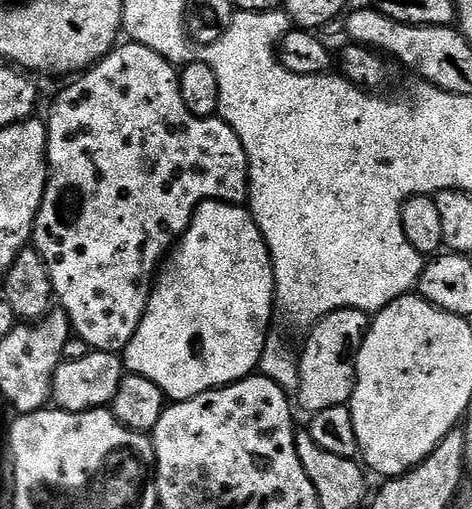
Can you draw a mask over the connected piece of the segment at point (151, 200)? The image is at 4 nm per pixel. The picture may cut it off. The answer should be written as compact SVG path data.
M125 42L120 46L114 47L112 52L108 52L103 59L94 64L92 68L80 73L76 77L77 80L74 84L69 84L61 93L57 96L57 101L53 104L53 109L50 110L49 116L47 115L47 127L49 130L49 154L47 157L47 163L49 165L49 180L45 184L45 193L43 194L43 202L39 206L39 214L35 218L33 223L33 234L31 237L32 247L37 249L37 252L43 258L43 262L47 266L47 274L51 278L51 286L53 287L53 295L56 303L59 305L60 311L67 314L69 319L70 329L81 339L83 342L87 342L90 349L95 352L115 352L118 354L124 353L127 342L131 342L131 338L135 334L135 330L139 330L139 322L143 318L145 313L145 307L149 301L150 291L155 283L155 277L162 267L163 261L166 259L167 253L176 245L177 241L184 236L187 229L189 229L189 223L193 217L193 212L197 208L198 204L202 204L205 200L222 200L228 204L244 205L249 198L249 159L247 154L243 150L243 142L239 142L239 134L235 134L235 130L231 130L231 126L227 126L227 122L220 118L210 118L204 120L199 118L195 114L191 114L191 110L187 110L187 106L183 106L183 94L179 90L179 72L172 64L164 63L159 56L155 54L155 50L151 50L147 46L142 44L134 44L132 42Z

